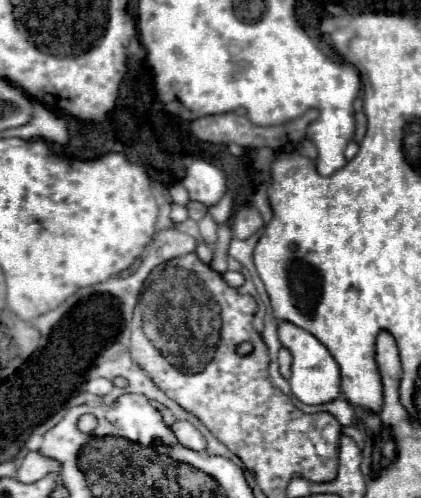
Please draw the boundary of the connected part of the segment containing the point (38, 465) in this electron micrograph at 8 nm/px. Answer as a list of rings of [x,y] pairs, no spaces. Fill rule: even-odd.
[[[30,450],[24,460],[22,460],[22,466],[20,466],[20,472],[18,472],[18,480],[24,480],[24,482],[36,482],[48,474],[56,474],[60,476],[60,462],[56,462],[54,458],[48,458],[44,456],[42,452],[36,452],[36,450]]]

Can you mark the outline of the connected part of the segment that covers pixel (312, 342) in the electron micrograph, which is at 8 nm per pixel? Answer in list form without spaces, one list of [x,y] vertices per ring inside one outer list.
[[[280,322],[278,324],[278,338],[282,342],[284,348],[288,348],[292,352],[292,376],[290,376],[290,386],[292,386],[292,394],[304,402],[304,404],[326,404],[332,402],[340,396],[340,372],[338,372],[338,364],[332,358],[332,354],[328,352],[328,348],[324,348],[324,344],[320,344],[310,332],[304,332],[302,328],[290,324],[290,322]]]

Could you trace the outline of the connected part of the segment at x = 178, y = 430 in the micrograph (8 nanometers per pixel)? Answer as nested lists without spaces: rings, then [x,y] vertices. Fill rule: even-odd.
[[[178,420],[178,422],[174,422],[174,424],[170,426],[170,430],[174,432],[176,440],[178,440],[182,446],[186,446],[186,448],[190,448],[190,450],[198,450],[198,452],[204,450],[204,436],[200,436],[200,432],[198,432],[190,422]]]

